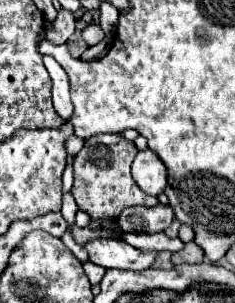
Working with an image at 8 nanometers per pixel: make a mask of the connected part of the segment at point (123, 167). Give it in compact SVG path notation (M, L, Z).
M96 135L84 143L80 153L74 157L74 187L72 195L78 209L88 213L90 219L116 219L122 209L132 205L156 205L158 199L144 195L130 175L132 159L138 149L132 141L120 135Z

